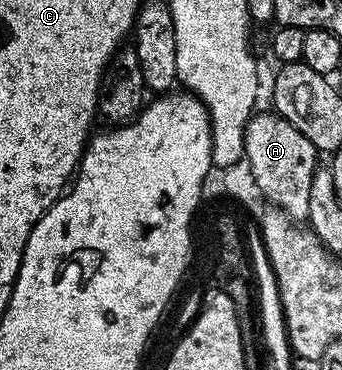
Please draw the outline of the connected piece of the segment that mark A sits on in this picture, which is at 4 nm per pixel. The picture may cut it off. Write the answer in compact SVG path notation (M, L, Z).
M274 112L259 113L252 113L243 137L256 186L272 207L284 210L290 218L306 219L309 212L309 188L317 169L316 148L281 115Z

